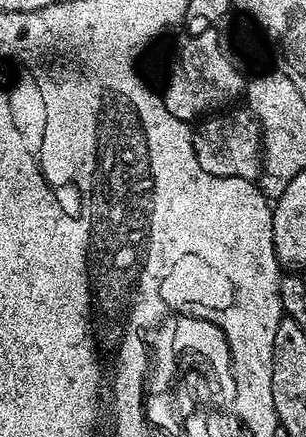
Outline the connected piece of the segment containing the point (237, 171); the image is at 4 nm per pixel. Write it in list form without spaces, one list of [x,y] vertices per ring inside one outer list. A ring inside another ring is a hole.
[[[227,108],[222,112],[212,113],[194,127],[191,135],[193,152],[197,156],[197,164],[201,164],[201,168],[205,168],[205,172],[213,176],[255,180],[260,177],[263,164],[263,134],[250,109],[235,109]]]

